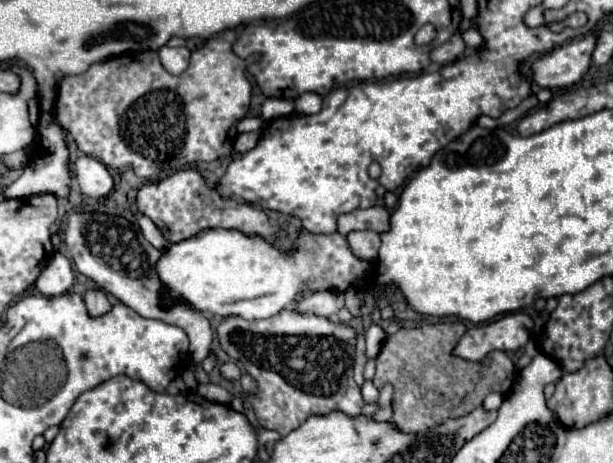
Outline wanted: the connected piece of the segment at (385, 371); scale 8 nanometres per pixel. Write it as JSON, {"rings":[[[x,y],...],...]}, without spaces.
{"rings":[[[461,321],[455,323],[437,323],[437,325],[421,325],[421,327],[413,327],[413,329],[399,329],[395,335],[387,337],[379,357],[377,357],[377,371],[373,377],[373,383],[377,389],[383,389],[385,383],[393,385],[393,417],[391,423],[403,431],[403,433],[425,433],[431,427],[441,425],[447,419],[455,419],[455,417],[463,417],[469,415],[477,405],[481,405],[483,397],[491,391],[499,391],[503,395],[507,395],[505,391],[511,389],[511,385],[515,383],[515,363],[503,353],[503,351],[495,351],[495,355],[487,357],[485,363],[467,363],[463,359],[455,359],[451,355],[451,349],[455,347],[455,343],[459,341],[459,337],[465,333],[465,325]]]}

